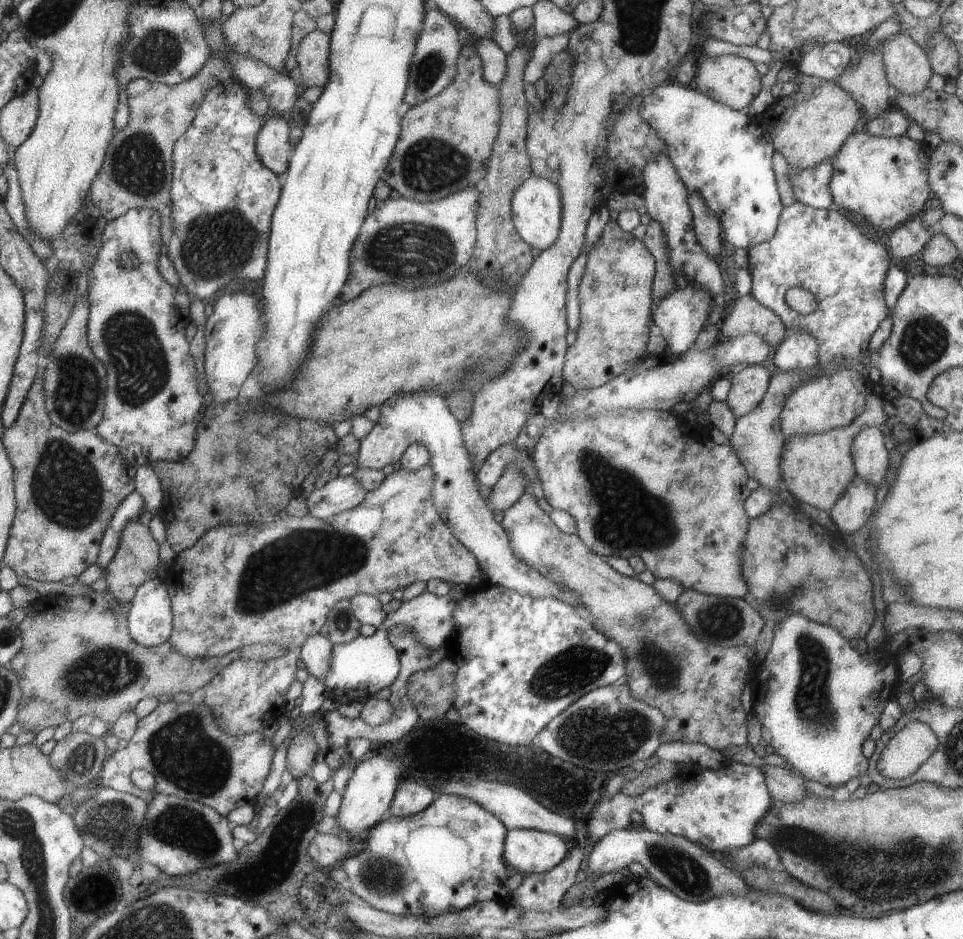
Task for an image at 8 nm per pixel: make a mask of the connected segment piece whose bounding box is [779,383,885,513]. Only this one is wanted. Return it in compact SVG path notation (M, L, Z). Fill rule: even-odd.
M879 383L871 384L867 399L865 400L864 412L852 421L848 426L832 429L823 433L807 434L803 436L791 436L784 440L783 450L781 450L781 479L783 489L789 491L791 497L798 502L804 502L823 510L827 513L836 503L836 500L844 494L849 484L856 479L856 469L852 460L852 444L857 432L865 428L866 424L878 424L885 421L885 414L882 412L884 401L878 395Z

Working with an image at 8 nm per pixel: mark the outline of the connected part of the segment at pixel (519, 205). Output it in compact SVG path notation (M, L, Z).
M532 174L525 183L516 189L512 197L512 224L516 228L521 240L526 244L543 251L559 239L560 226L564 214L564 200L562 190L551 180Z

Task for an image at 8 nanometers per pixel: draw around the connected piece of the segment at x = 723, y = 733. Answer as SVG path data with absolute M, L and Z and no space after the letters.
M525 490L524 494L519 500L517 500L515 504L513 504L512 507L503 512L503 520L501 520L500 526L507 534L509 545L517 558L523 561L528 568L533 568L537 573L540 573L541 576L547 577L553 582L554 585L561 584L563 588L568 589L569 592L573 592L573 594L577 596L577 600L579 600L579 605L582 607L582 611L585 613L586 617L588 617L597 631L605 636L605 638L609 638L609 640L613 640L613 642L617 642L617 644L619 644L619 648L621 648L621 650L623 650L623 654L625 654L625 660L623 660L623 662L625 662L625 674L623 674L623 676L625 675L625 684L641 678L643 674L649 675L649 686L645 684L645 686L627 686L627 688L628 692L631 693L636 700L639 700L639 702L643 702L645 706L655 708L664 714L665 725L662 735L662 741L664 743L701 743L705 744L705 746L709 746L709 748L713 748L713 750L718 751L725 748L725 746L747 746L747 744L745 744L745 742L747 742L747 730L745 730L745 712L743 711L741 705L741 692L743 692L745 674L747 674L747 670L749 670L749 658L753 656L753 648L755 648L753 644L751 644L751 646L736 645L729 647L717 647L713 646L713 644L707 644L707 642L699 642L699 640L697 640L697 638L691 634L691 630L685 626L685 622L683 622L683 618L681 618L681 614L679 614L679 610L674 604L665 601L664 598L661 597L655 589L653 589L652 585L648 586L639 580L635 580L632 577L622 576L619 572L616 572L616 570L608 564L605 558L593 553L592 550L589 549L588 546L585 545L584 542L580 540L580 537L576 536L575 533L564 534L563 532L560 532L560 530L556 528L556 525L553 524L551 518L545 514L543 510L539 509L539 506L536 504L536 498L527 490Z

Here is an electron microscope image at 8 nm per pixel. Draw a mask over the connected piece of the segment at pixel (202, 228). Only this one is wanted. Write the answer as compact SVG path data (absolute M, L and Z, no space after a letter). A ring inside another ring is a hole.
M231 77L227 80L222 80L220 83L215 83L211 88L204 92L203 100L193 118L191 126L184 135L175 140L172 150L172 220L171 220L171 238L167 240L167 254L166 256L173 262L173 268L179 276L180 288L190 300L201 300L211 296L217 288L229 284L231 280L251 280L251 278L259 278L262 280L265 272L265 264L267 264L267 238L271 231L271 212L273 206L279 202L279 182L277 182L277 175L271 169L265 168L260 157L256 154L256 140L260 134L261 128L264 127L266 118L255 114L251 108L251 92L245 86Z

